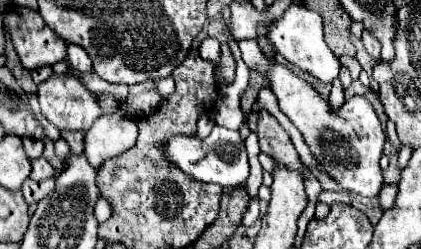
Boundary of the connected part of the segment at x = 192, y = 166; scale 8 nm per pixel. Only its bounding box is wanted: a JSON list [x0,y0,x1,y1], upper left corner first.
[163,126,249,190]

